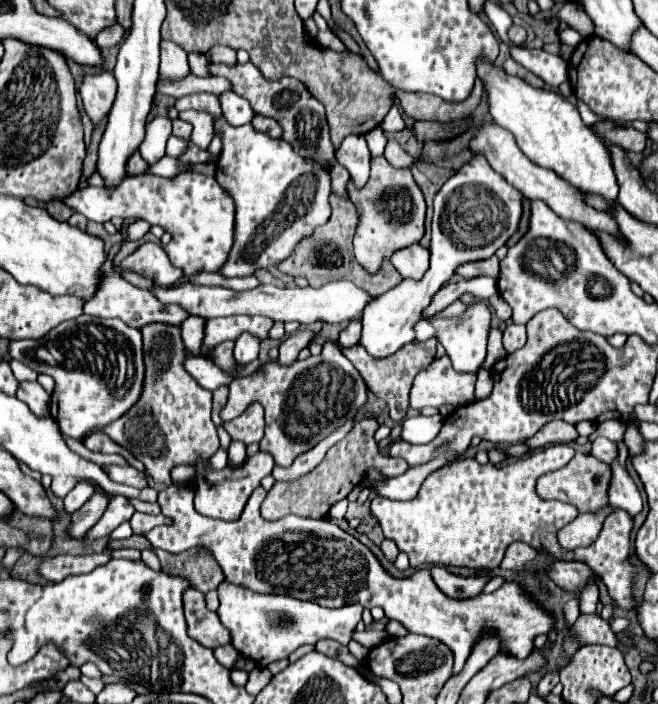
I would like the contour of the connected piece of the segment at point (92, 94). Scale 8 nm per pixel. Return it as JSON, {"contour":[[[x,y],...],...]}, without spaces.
{"contour":[[[103,70],[101,74],[83,76],[77,92],[83,100],[85,112],[89,114],[93,124],[97,124],[103,116],[109,114],[109,110],[113,106],[115,92],[117,92],[117,82],[113,78],[113,72]]]}

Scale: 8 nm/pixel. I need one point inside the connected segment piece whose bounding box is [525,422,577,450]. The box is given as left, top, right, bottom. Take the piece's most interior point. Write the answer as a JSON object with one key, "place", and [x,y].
{"place":[560,432]}

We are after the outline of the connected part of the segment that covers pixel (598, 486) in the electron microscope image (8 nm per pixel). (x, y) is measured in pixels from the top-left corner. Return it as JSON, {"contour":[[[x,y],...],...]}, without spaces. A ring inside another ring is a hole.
{"contour":[[[577,452],[573,456],[573,460],[563,466],[561,470],[555,472],[547,472],[537,480],[537,494],[543,500],[559,500],[559,502],[567,502],[579,508],[579,512],[595,512],[597,508],[607,504],[607,488],[609,488],[609,480],[611,480],[611,468],[609,464],[593,458],[593,456],[585,456],[581,452]]]}

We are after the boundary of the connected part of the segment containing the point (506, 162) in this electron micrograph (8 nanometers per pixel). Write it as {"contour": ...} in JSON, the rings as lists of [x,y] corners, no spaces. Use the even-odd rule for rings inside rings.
{"contour":[[[485,124],[481,126],[475,136],[471,138],[469,142],[469,148],[473,154],[481,154],[487,158],[487,162],[491,164],[491,168],[495,172],[499,172],[513,188],[517,188],[527,200],[543,200],[553,212],[557,212],[559,216],[567,218],[567,220],[577,220],[581,222],[589,232],[591,230],[603,230],[603,232],[611,232],[615,234],[617,232],[617,226],[615,226],[615,220],[603,212],[597,212],[593,208],[589,208],[585,202],[583,202],[583,196],[579,194],[579,190],[571,184],[567,184],[565,180],[561,180],[553,170],[547,170],[547,168],[541,168],[537,164],[533,164],[517,146],[515,138],[511,136],[511,132],[499,128],[497,124]]]}

